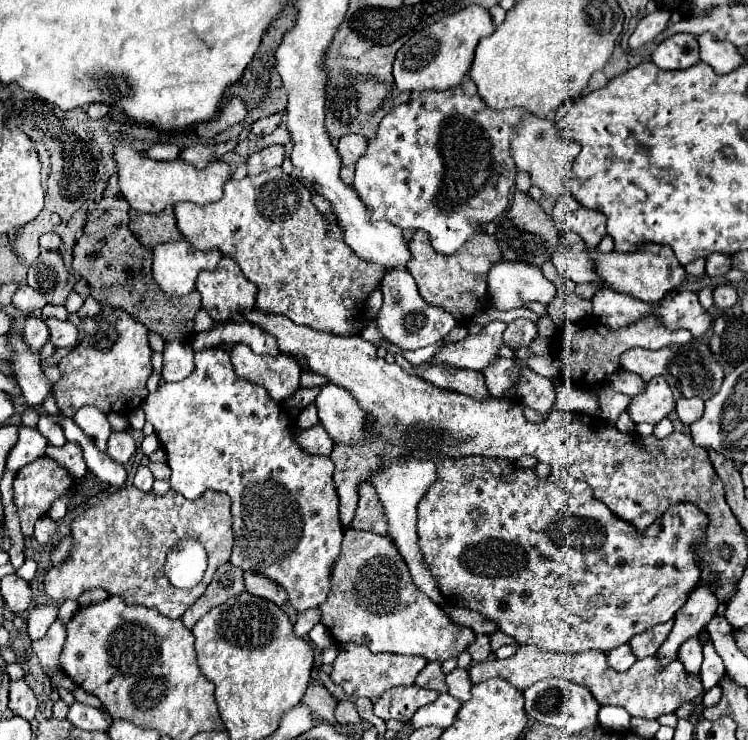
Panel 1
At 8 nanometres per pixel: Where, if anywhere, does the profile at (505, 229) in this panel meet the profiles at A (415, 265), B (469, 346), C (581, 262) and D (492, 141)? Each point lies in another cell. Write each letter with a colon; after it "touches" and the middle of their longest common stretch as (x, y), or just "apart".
A: touches (498, 247)
B: apart
C: touches (555, 246)
D: touches (505, 209)

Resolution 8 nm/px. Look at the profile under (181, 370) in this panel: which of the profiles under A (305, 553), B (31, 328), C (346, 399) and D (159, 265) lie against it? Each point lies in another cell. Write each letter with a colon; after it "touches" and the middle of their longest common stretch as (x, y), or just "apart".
A: touches (187, 375)
B: apart
C: apart
D: apart

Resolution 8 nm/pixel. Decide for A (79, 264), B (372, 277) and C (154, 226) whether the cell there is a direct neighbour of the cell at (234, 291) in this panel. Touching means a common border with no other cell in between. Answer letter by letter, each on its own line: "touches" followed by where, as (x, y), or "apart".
A: touches (200, 296)
B: touches (244, 276)
C: apart

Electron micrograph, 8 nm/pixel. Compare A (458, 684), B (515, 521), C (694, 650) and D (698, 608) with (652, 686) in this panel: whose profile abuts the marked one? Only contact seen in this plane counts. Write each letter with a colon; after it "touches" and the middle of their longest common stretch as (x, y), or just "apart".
A: touches (469, 677)
B: touches (562, 652)
C: touches (684, 667)
D: touches (665, 663)

